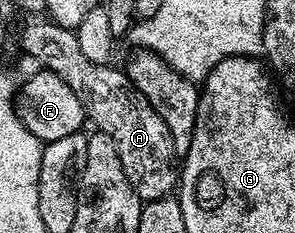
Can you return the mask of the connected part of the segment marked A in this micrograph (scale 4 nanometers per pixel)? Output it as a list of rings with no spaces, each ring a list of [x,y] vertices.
[[[54,22],[46,23],[31,24],[20,34],[22,55],[35,56],[40,69],[57,74],[57,78],[77,94],[86,119],[90,123],[92,120],[98,131],[113,138],[125,178],[129,178],[140,200],[159,200],[162,196],[172,195],[181,179],[181,168],[175,155],[175,140],[161,114],[157,114],[145,94],[133,86],[122,67],[113,68],[110,63],[98,65],[89,61],[72,29]]]

